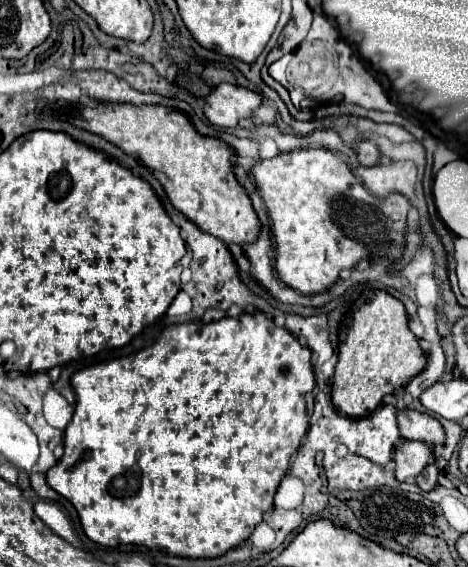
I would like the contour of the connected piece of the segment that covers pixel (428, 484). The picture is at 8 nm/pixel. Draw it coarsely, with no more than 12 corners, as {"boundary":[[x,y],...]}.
{"boundary":[[429,464],[419,474],[417,486],[431,492],[439,482],[439,468]]}

